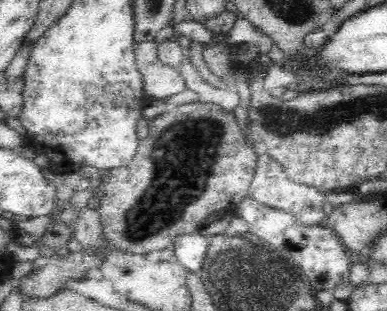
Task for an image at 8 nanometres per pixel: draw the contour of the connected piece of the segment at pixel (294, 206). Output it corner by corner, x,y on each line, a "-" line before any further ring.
267,155
257,156
254,178
250,182
248,196
263,205
283,210
290,213
306,226
323,225
326,215
322,211
325,204
325,195
313,186
302,183
292,183
290,178
283,172
282,167

